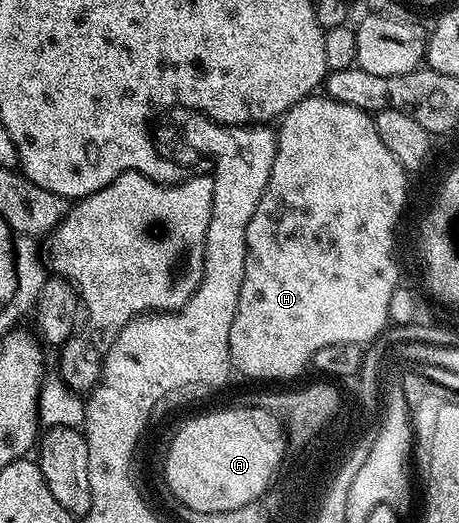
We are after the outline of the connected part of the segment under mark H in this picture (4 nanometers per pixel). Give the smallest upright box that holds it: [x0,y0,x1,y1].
[229,95,407,383]

